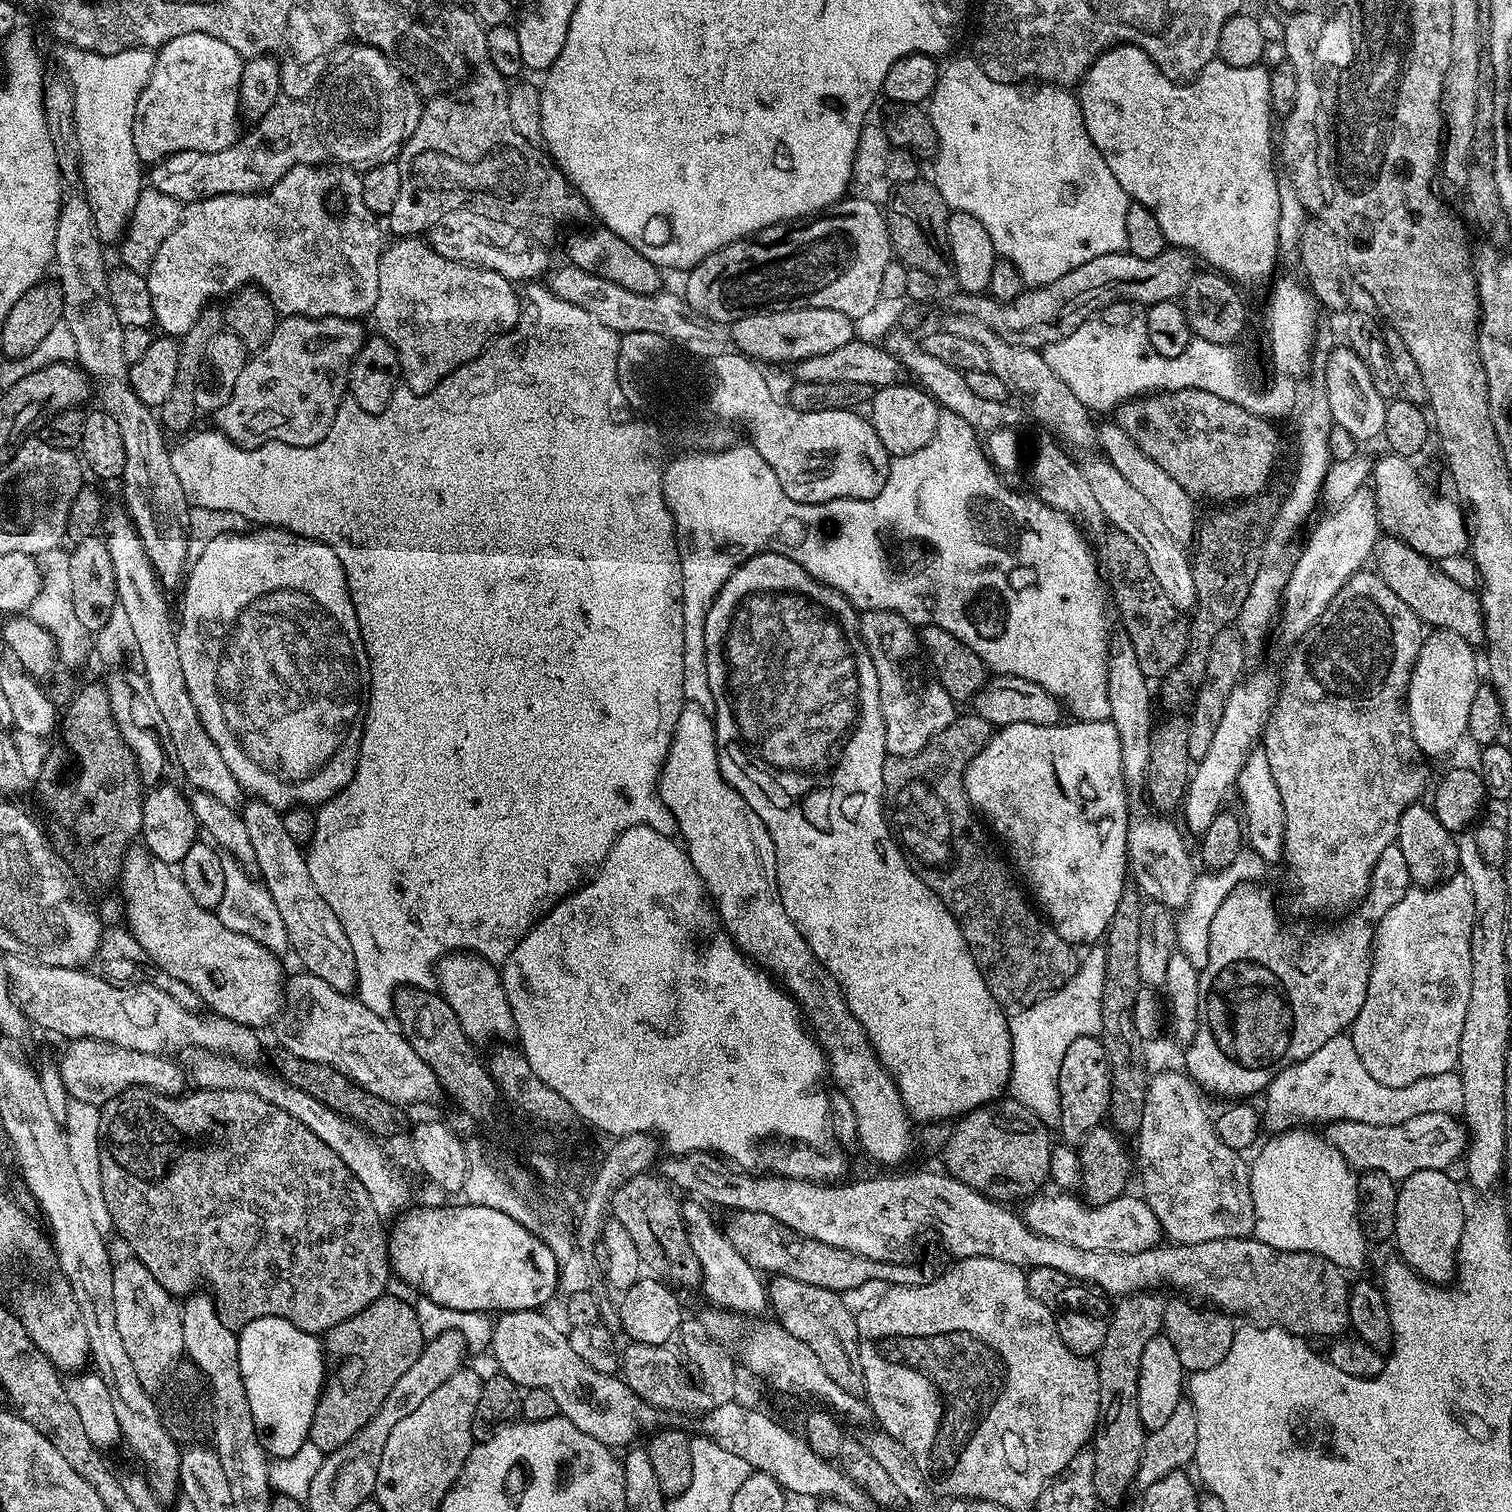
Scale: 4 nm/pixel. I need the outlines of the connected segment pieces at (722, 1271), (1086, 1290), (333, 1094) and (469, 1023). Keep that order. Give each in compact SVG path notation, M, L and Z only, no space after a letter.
M695 1198L685 1199L682 1211L690 1246L700 1263L702 1292L712 1299L709 1301L717 1308L737 1314L760 1314L763 1308L765 1311L769 1307L768 1290L761 1273L750 1266L750 1262L746 1262L746 1258L742 1258L742 1254L738 1254L734 1246L730 1246L730 1238L726 1238L719 1223L716 1225L715 1218L708 1213L711 1211Z
M1034 1268L1027 1273L1027 1278L1030 1294L1034 1294L1034 1298L1038 1298L1038 1302L1042 1302L1048 1307L1065 1346L1075 1356L1095 1357L1100 1351L1102 1342L1106 1342L1110 1315L1109 1297L1099 1288L1092 1287L1091 1284L1083 1284L1080 1280L1062 1274L1062 1270Z
M283 1048L277 1052L274 1056L275 1068L273 1067L273 1069L278 1076L290 1086L294 1086L298 1090L306 1090L306 1094L310 1094L310 1098L318 1098L318 1102L330 1106L330 1110L334 1110L339 1116L353 1120L373 1137L388 1136L391 1134L392 1128L394 1131L400 1132L404 1127L406 1127L405 1129L409 1127L408 1116L404 1113L407 1111L403 1107L378 1098L378 1094L370 1094L366 1090L362 1090L362 1086L358 1086L344 1074L338 1074L338 1070L334 1070L330 1066L322 1066L322 1062L310 1062L306 1058L298 1058L298 1054L290 1054Z
M449 952L437 960L434 980L438 985L439 995L444 997L450 1010L454 1010L458 1022L462 1024L462 1030L473 1045L508 1042L516 1036L514 1014L510 1010L510 1002L506 1002L502 972L497 965L475 954Z

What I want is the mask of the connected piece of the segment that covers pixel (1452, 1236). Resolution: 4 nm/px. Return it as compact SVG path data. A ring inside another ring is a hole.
M1445 1169L1418 1170L1399 1181L1398 1210L1394 1222L1394 1245L1399 1259L1424 1281L1444 1286L1456 1275L1456 1255L1466 1219L1464 1200L1456 1180Z

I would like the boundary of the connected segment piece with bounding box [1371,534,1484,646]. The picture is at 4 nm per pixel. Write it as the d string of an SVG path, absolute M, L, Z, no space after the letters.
M1381 535L1372 548L1371 559L1376 560L1374 571L1377 576L1414 610L1421 625L1429 629L1453 631L1476 646L1484 640L1484 610L1480 607L1480 597L1470 589L1464 589L1446 577L1439 567L1427 556L1414 550L1410 545L1403 544L1397 536Z

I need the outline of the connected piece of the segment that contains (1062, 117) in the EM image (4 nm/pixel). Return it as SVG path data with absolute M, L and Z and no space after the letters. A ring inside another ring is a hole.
M971 55L960 56L957 60L949 59L948 65L939 69L936 78L936 89L932 91L932 95L926 104L926 111L930 119L932 119L932 125L936 131L936 150L934 153L934 159L936 159L936 176L934 175L934 183L936 189L942 194L942 198L948 204L949 209L954 212L965 212L970 214L974 218L978 218L978 222L982 222L982 226L986 226L986 234L990 234L990 242L994 242L994 250L997 257L1010 261L1014 267L1018 270L1018 274L1024 280L1025 285L1039 286L1042 284L1049 284L1054 282L1054 278L1062 278L1062 274L1066 274L1070 270L1074 270L1078 266L1082 266L1082 262L1090 262L1090 258L1098 258L1098 254L1114 254L1115 252L1123 252L1126 249L1126 210L1130 203L1126 190L1122 190L1122 186L1118 186L1118 178L1114 178L1110 174L1110 166L1106 166L1106 162L1102 158L1102 154L1094 146L1094 142L1090 142L1090 134L1086 134L1086 126L1084 125L1084 119L1082 118L1082 110L1080 109L1079 99L1075 95L1072 96L1067 87L1058 84L1041 84L1037 83L1035 86L1021 86L1019 83L1015 84L1003 84L998 82L994 78L990 78L990 74L986 74L986 70L982 70L982 66Z

